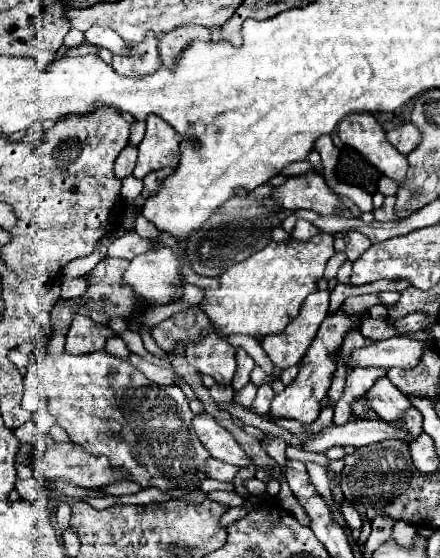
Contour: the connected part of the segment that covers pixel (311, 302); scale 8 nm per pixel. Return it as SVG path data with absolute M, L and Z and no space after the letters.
M318 290L304 300L300 314L282 332L264 337L261 346L273 365L286 370L298 364L304 358L310 340L316 336L318 326L322 324L326 314L328 292Z

